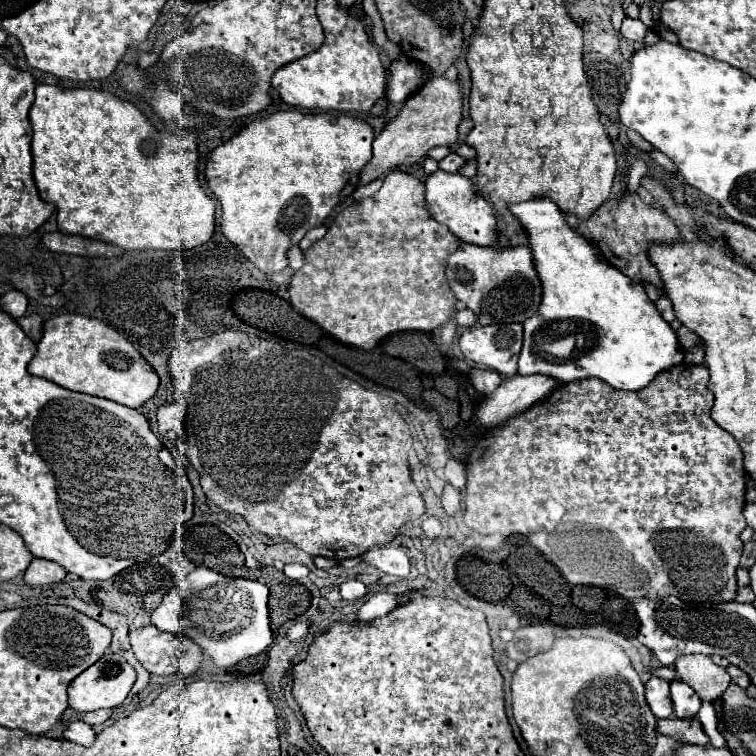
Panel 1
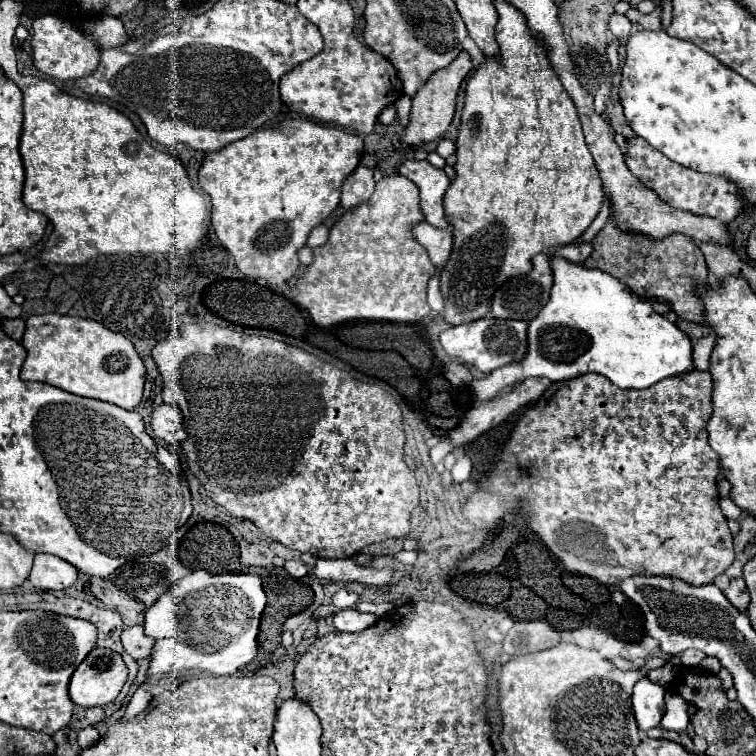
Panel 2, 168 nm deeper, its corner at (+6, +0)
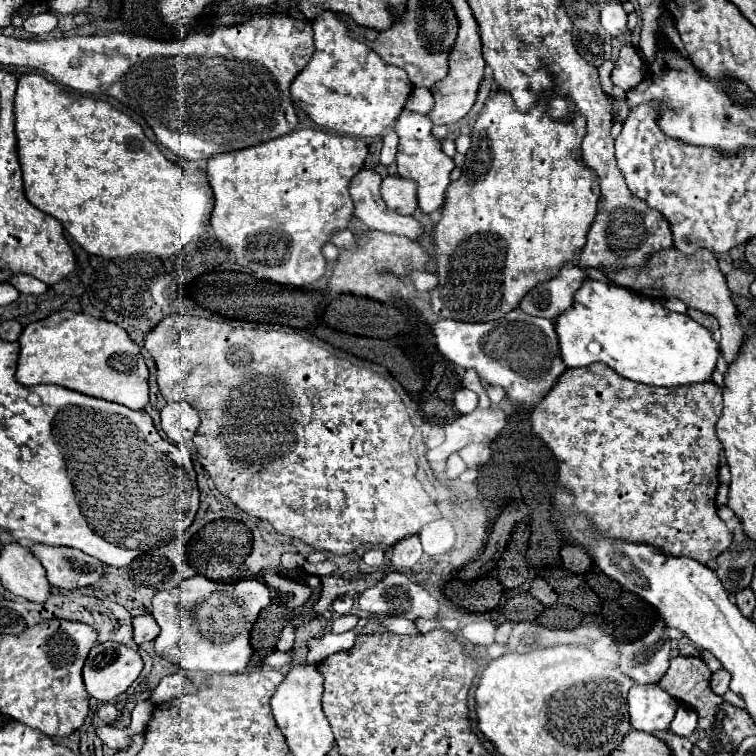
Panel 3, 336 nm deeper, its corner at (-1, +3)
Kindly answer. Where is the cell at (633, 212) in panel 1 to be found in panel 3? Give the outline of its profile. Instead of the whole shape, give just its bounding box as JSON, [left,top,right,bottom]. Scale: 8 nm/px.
[606,247,746,363]

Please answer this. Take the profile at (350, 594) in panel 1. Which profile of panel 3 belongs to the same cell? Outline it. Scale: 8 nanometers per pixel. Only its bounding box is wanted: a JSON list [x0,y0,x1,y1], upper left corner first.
[332,595,354,615]

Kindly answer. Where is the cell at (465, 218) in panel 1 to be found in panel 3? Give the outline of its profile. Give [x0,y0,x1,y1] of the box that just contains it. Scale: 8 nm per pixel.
[394,109,454,213]

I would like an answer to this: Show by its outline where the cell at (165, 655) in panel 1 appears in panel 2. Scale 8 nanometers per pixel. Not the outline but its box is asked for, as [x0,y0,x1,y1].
[121,626,153,660]

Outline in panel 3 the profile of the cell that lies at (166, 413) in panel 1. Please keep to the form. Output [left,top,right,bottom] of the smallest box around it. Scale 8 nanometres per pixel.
[160,401,200,443]

